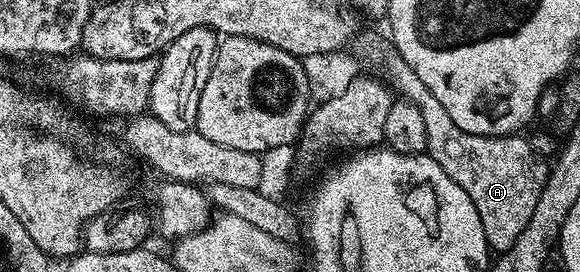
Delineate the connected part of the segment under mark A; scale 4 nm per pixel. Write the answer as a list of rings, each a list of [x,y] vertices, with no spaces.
[[[380,37],[374,38],[372,45],[361,47],[361,55],[374,68],[380,69],[376,70],[379,76],[386,79],[387,84],[403,100],[414,103],[414,107],[418,107],[418,111],[422,111],[422,119],[426,126],[427,156],[432,157],[434,163],[438,163],[438,167],[442,167],[442,171],[446,171],[446,175],[450,175],[450,179],[454,179],[454,183],[458,183],[458,187],[462,187],[462,191],[466,191],[466,195],[470,195],[470,203],[474,203],[474,207],[478,210],[478,219],[482,219],[482,231],[488,240],[489,250],[508,249],[514,243],[514,239],[518,239],[518,235],[522,235],[526,223],[530,223],[530,215],[534,215],[534,207],[538,207],[542,187],[548,178],[549,162],[531,149],[527,136],[487,137],[462,131],[462,127],[458,127],[458,123],[454,123],[454,119],[450,119],[446,107],[442,107],[442,103],[438,103],[438,99],[434,99],[434,95],[430,95],[426,83],[422,83],[422,79],[418,79],[418,75],[414,75],[414,67],[410,67],[410,63],[406,63],[406,59],[402,59],[396,46],[385,38],[384,41]]]

